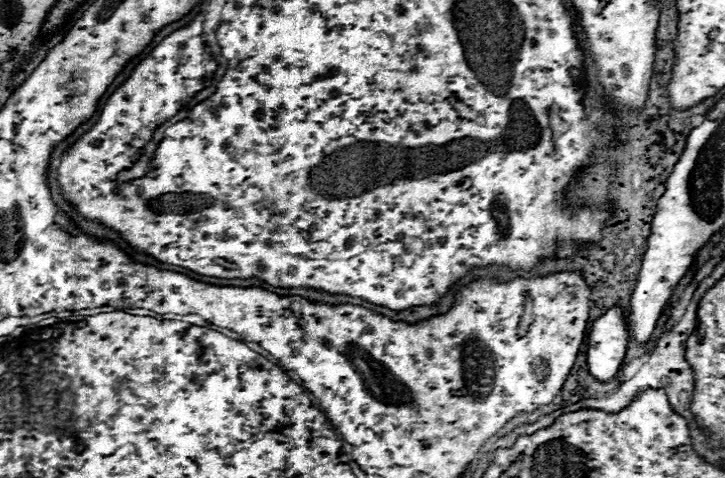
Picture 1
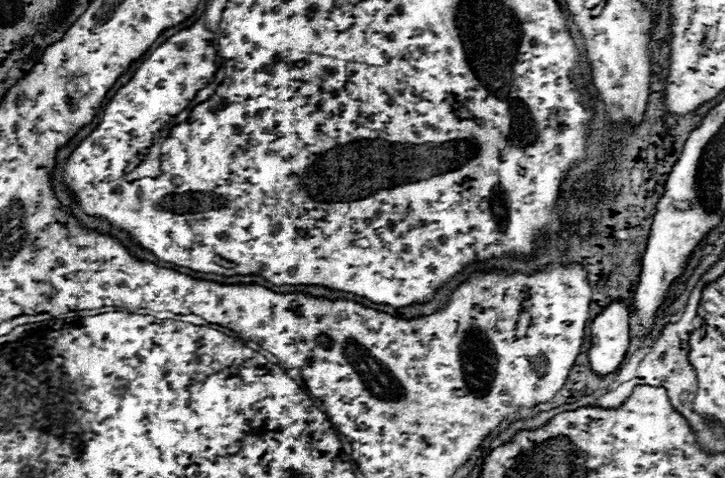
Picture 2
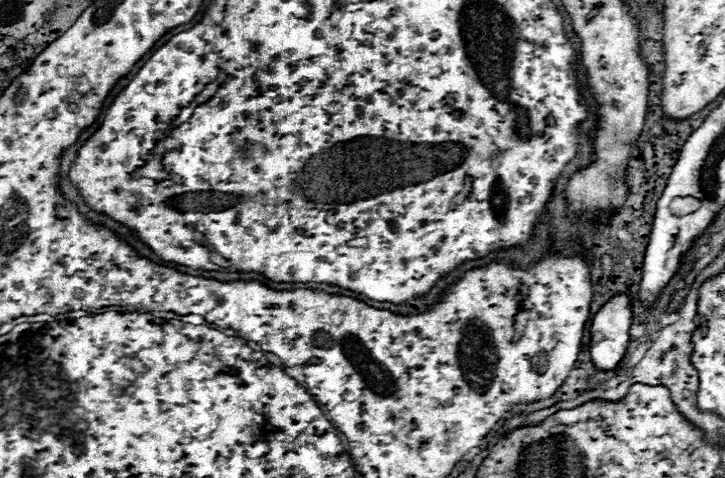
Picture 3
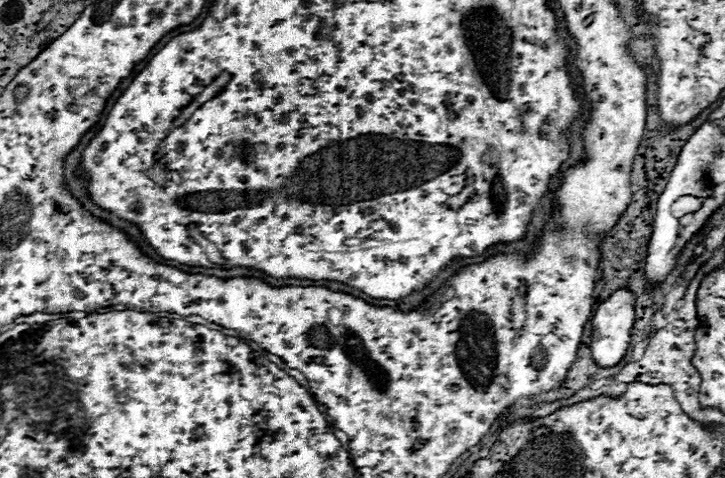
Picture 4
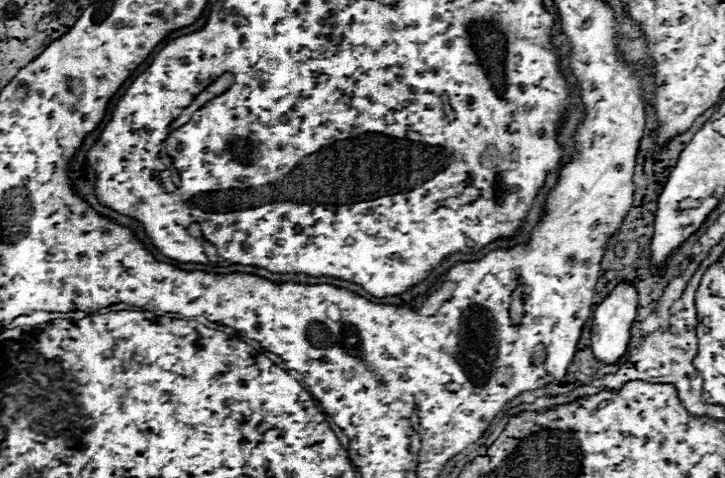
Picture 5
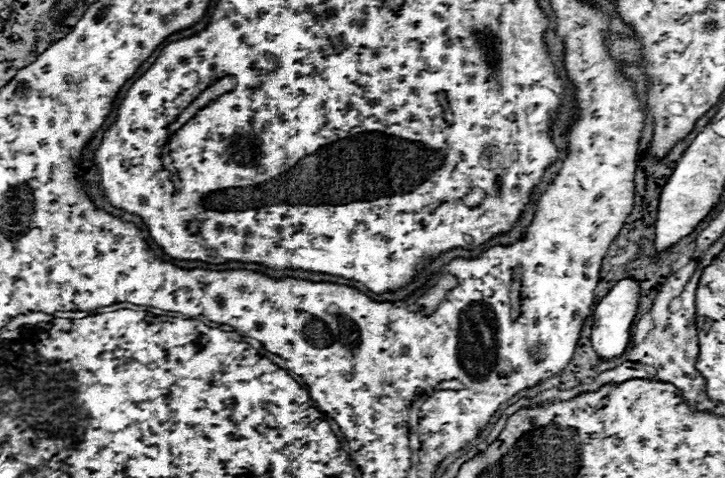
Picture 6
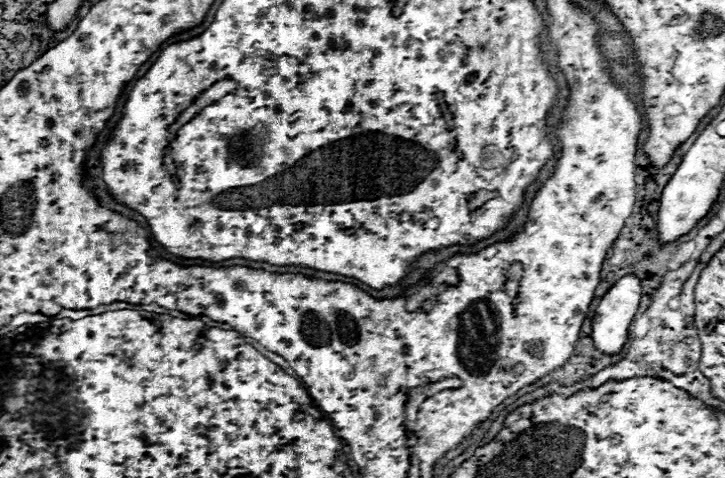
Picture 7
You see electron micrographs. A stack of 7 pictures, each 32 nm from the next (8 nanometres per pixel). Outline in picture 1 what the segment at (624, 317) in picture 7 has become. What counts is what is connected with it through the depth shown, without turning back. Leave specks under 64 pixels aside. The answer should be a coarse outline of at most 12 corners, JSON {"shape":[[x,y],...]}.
{"shape":[[620,308],[592,324],[588,372],[610,382],[622,368],[630,342]]}

